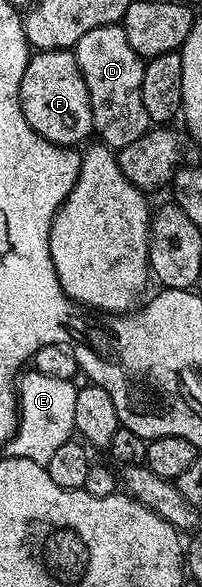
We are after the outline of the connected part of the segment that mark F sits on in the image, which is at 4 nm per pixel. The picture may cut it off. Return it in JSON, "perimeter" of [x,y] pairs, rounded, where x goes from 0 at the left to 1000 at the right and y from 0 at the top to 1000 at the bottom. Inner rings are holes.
{"perimeter":[[[351,83],[183,87],[153,94],[119,133],[99,133],[99,181],[139,215],[158,215],[198,235],[302,252],[421,247],[465,225],[436,147]]]}

